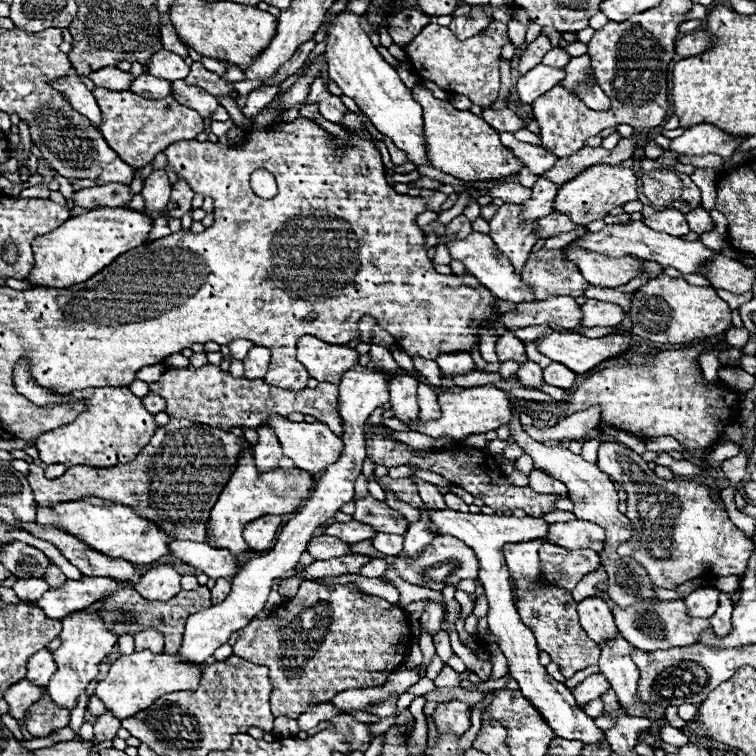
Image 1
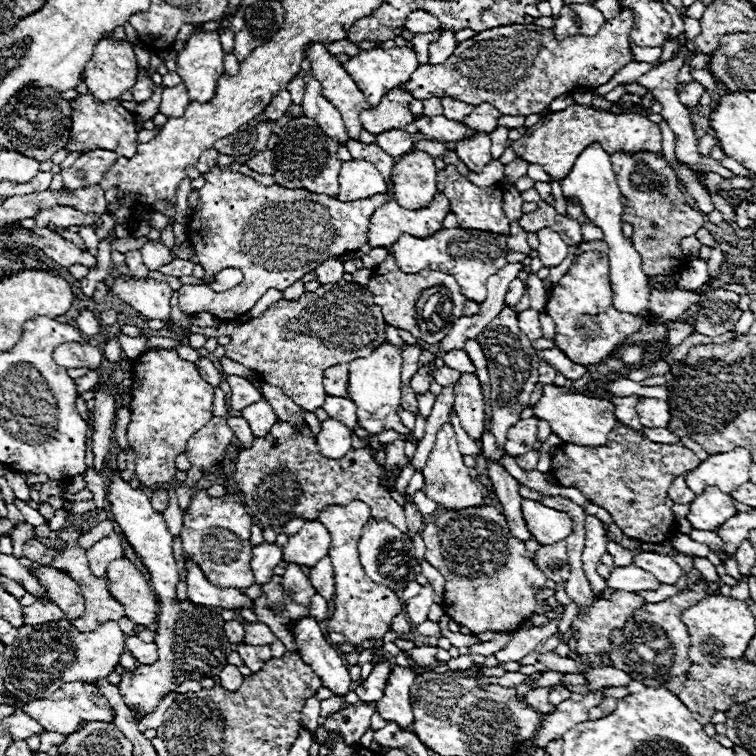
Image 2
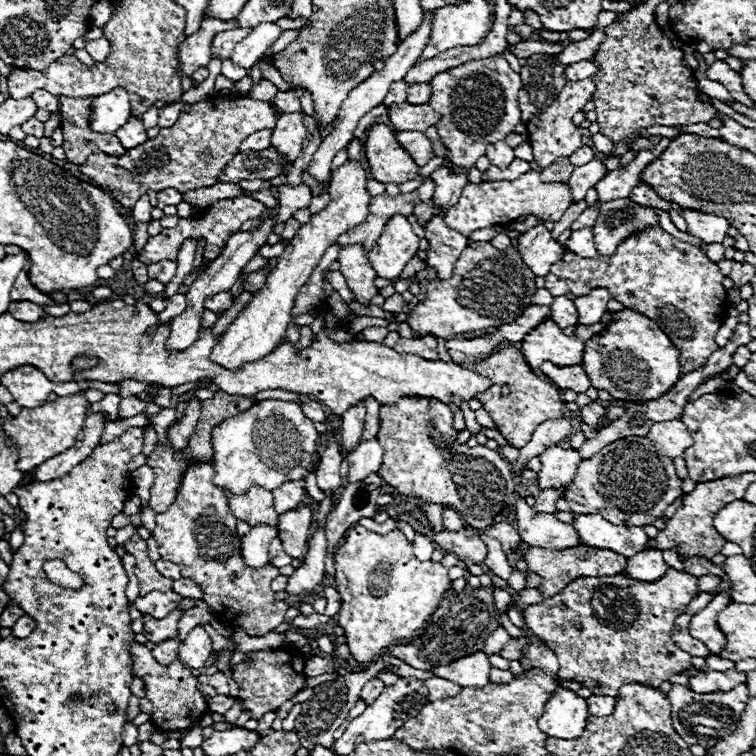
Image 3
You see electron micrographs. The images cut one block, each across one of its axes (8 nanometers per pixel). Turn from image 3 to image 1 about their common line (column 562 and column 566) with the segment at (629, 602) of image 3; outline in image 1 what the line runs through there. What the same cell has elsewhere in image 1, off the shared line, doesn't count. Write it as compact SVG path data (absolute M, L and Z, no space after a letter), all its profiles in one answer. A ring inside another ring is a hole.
M530 540L530 542L518 542L518 544L506 544L504 546L504 556L510 568L510 574L514 578L516 586L516 598L514 604L518 608L518 614L522 622L534 632L538 648L560 666L560 672L566 678L572 678L576 672L598 664L600 658L600 648L594 640L586 636L578 622L578 612L574 608L574 598L572 592L552 586L540 578L540 560L538 560L538 548L544 540Z

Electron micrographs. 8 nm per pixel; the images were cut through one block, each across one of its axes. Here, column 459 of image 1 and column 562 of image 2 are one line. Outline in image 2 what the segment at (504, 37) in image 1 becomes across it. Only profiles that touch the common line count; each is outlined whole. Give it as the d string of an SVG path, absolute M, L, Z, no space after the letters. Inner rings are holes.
M622 10L614 20L606 20L596 36L568 36L558 40L552 28L536 24L498 26L462 40L446 64L422 64L404 84L414 98L450 96L466 104L492 104L504 116L530 116L542 112L556 96L576 88L596 88L606 84L620 68L632 62L630 30L634 14ZM580 64L580 66L572 66ZM610 64L610 74L604 74Z

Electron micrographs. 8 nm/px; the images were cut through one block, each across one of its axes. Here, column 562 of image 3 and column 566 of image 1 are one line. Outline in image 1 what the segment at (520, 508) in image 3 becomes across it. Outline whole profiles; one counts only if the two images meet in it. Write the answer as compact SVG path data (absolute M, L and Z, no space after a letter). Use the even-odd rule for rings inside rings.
M586 520L550 524L548 540L552 540L552 544L560 544L562 548L592 548L596 552L604 550L604 530Z

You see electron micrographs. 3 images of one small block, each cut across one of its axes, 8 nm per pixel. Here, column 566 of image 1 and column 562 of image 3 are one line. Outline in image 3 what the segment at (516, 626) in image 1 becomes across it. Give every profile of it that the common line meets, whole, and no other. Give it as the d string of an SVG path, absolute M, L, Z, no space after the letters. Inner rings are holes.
M558 690L552 694L546 704L544 716L538 720L538 726L544 734L554 738L574 738L582 734L588 720L588 706L584 698L578 698L572 690Z

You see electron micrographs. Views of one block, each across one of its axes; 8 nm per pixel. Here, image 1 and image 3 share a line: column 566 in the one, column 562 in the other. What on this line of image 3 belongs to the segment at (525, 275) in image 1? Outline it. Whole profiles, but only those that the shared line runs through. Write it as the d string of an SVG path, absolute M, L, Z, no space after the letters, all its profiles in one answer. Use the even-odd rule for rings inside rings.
M660 226L628 236L618 244L612 256L582 260L566 252L560 262L550 266L544 280L552 296L568 296L570 300L586 296L594 288L608 288L614 300L648 316L668 334L672 344L680 350L684 374L706 364L708 356L718 350L714 338L726 316L724 274L702 248L674 238Z

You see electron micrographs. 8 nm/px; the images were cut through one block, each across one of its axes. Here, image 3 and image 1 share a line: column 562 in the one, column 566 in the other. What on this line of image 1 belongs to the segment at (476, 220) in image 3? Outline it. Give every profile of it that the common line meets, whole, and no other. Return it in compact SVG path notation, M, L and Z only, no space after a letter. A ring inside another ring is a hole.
M628 158L616 166L596 164L596 166L586 168L584 172L580 172L580 176L562 184L562 188L558 190L554 208L568 214L576 224L590 224L592 220L600 220L604 216L608 216L608 212L612 208L624 206L626 202L632 202L632 200L638 200L636 176L634 176L632 166L634 166L634 160Z

